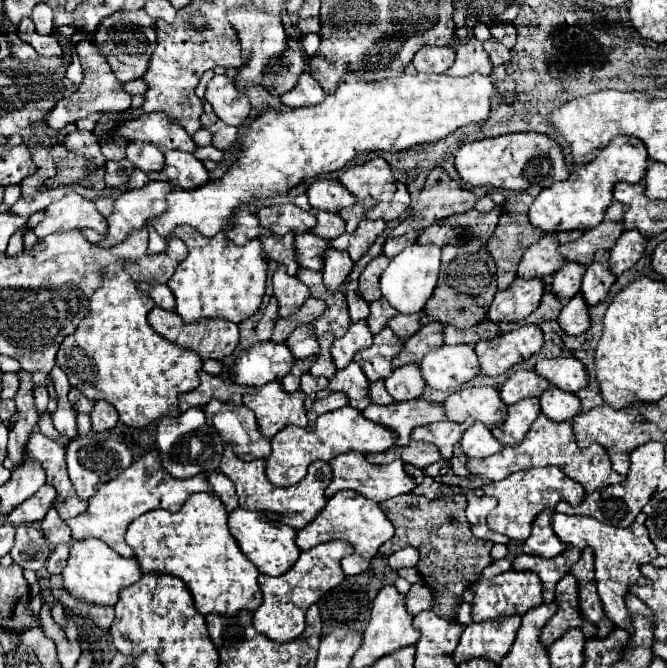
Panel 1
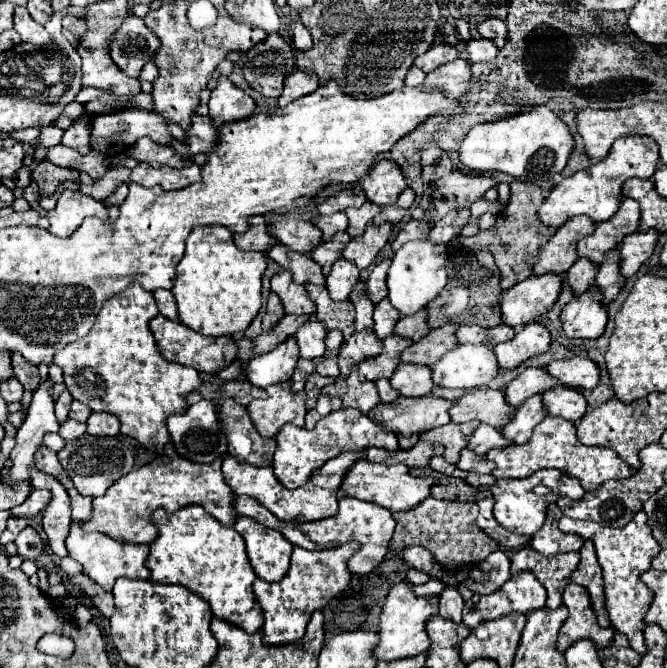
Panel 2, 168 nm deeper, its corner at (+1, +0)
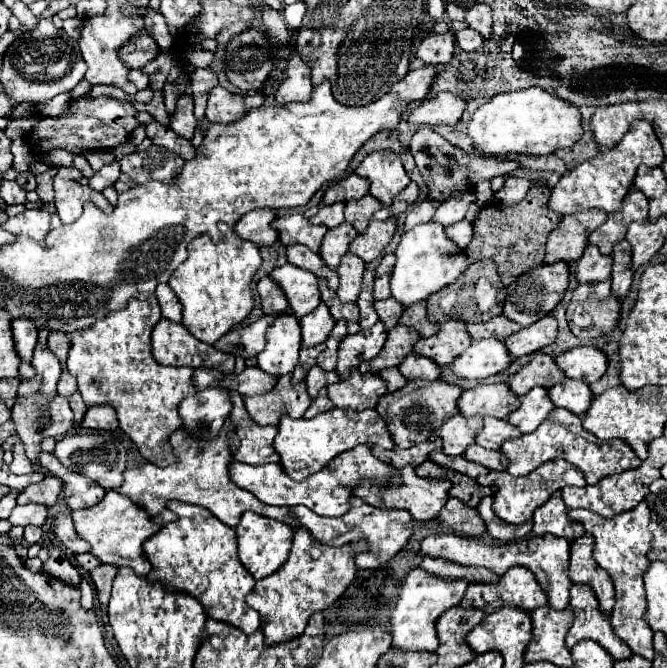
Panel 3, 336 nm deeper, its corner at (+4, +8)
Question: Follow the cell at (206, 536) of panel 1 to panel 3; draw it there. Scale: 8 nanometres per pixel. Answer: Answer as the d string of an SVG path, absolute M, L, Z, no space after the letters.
M169 501L167 509L177 515L177 521L161 527L143 545L143 551L153 567L147 579L161 581L175 591L191 593L201 601L211 619L227 621L245 633L257 631L261 617L245 601L255 585L255 579L239 561L235 529L221 523L205 507Z

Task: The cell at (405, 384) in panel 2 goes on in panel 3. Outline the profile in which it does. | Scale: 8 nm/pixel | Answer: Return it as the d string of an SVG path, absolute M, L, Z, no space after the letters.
M409 353L399 365L399 371L407 381L435 381L441 373L437 363L417 353Z

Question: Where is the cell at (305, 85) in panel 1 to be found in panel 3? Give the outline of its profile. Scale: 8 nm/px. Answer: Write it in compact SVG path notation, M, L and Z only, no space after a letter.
M293 55L287 67L287 79L279 85L275 99L279 105L287 105L293 101L309 99L313 85L311 85L311 69L299 55Z

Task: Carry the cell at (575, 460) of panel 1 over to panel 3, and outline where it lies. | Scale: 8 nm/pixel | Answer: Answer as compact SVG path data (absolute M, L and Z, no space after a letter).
M553 409L549 413L549 417L543 421L543 425L537 427L537 431L533 431L529 435L521 435L517 439L507 439L501 445L501 453L505 453L505 457L509 459L507 473L511 473L511 475L527 475L549 459L565 459L583 471L588 485L594 485L607 475L625 471L625 465L627 465L627 469L641 465L641 461L637 459L637 455L625 441L621 441L621 439L599 441L597 437L593 437L589 431L583 429L581 417L577 417L565 409Z

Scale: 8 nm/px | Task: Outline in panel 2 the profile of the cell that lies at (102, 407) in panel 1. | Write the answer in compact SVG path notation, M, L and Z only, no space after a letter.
M92 413L88 417L88 433L90 435L118 435L120 433L120 421L112 413Z

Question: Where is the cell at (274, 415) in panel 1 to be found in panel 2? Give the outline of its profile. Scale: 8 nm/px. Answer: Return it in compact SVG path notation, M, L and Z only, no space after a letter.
M290 381L276 383L266 387L268 399L254 399L248 405L248 415L264 437L274 437L282 425L294 423L298 427L304 427L304 415L306 415L306 393L292 393Z

